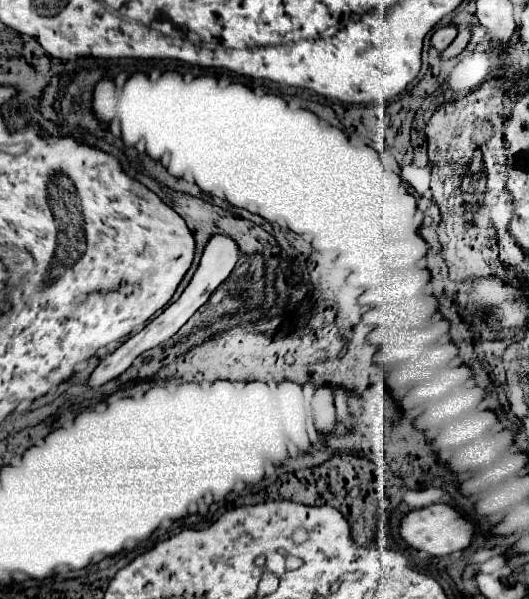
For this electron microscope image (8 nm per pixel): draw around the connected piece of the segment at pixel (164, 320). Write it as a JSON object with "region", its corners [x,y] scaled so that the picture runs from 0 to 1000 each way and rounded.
{"region":[[[406,391],[406,394],[399,394],[395,407],[391,407],[388,417],[384,417],[376,447],[369,451],[369,457],[365,457],[357,477],[350,481],[350,487],[342,491],[342,497],[338,497],[335,504],[319,508],[301,528],[293,528],[267,554],[251,558],[251,561],[248,561],[233,578],[225,578],[214,591],[198,594],[198,598],[187,604],[187,611],[176,618],[176,624],[172,624],[168,638],[164,638],[168,648],[195,644],[198,638],[221,631],[225,624],[233,624],[233,621],[251,608],[251,601],[255,601],[263,591],[270,591],[274,584],[293,581],[293,578],[301,578],[308,568],[323,564],[323,561],[399,497],[399,491],[414,481],[414,474],[433,464],[433,457],[444,451],[444,444],[448,444],[448,437],[452,437],[452,431],[456,431],[456,414],[452,414],[452,407],[444,404],[440,394],[429,394],[429,391]]]}

